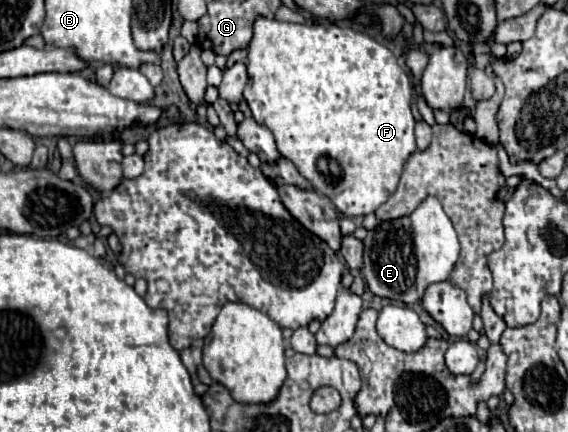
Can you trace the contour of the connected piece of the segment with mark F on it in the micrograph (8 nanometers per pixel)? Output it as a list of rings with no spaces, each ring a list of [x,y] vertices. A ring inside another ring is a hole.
[[[256,17],[254,37],[248,45],[248,77],[250,79],[248,79],[248,85],[244,89],[244,99],[248,101],[252,117],[256,119],[256,123],[266,125],[274,133],[280,155],[284,155],[286,159],[292,159],[292,163],[296,163],[296,169],[300,171],[300,175],[304,175],[312,183],[314,191],[320,191],[320,195],[328,197],[330,203],[340,213],[344,213],[346,217],[374,213],[382,203],[388,201],[388,197],[398,187],[398,181],[400,181],[402,167],[404,167],[406,159],[416,151],[414,117],[412,117],[412,111],[410,111],[410,97],[412,97],[410,77],[398,65],[396,55],[388,47],[384,47],[382,43],[378,43],[376,39],[372,39],[370,35],[366,35],[362,31],[356,31],[356,29],[344,27],[344,25],[336,25],[336,23],[298,25],[298,23],[282,23],[282,21],[276,21],[276,19]]]

